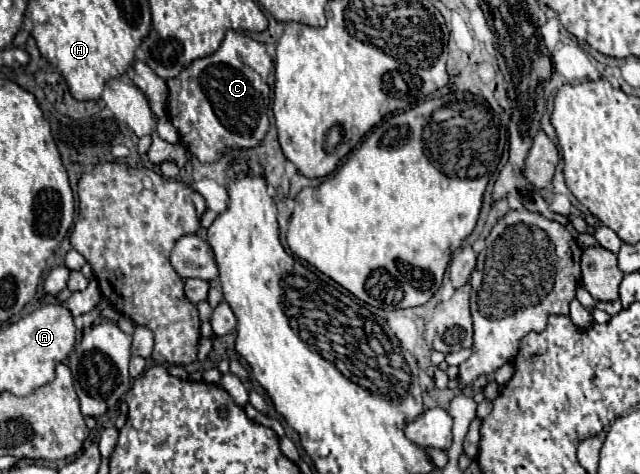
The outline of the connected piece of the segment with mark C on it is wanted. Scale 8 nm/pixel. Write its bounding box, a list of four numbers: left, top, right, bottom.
[168,29,272,163]

